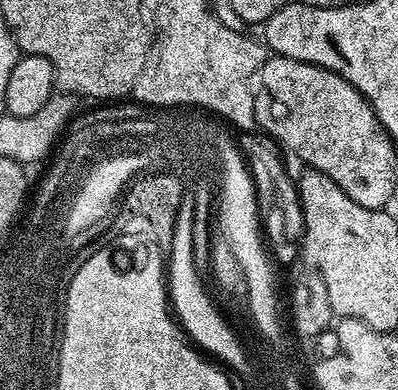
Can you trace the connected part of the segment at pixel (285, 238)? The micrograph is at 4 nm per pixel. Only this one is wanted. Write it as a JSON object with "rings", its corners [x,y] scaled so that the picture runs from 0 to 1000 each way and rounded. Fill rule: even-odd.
{"rings":[[[618,338],[598,364],[618,397],[621,428],[646,487],[651,551],[658,556],[663,600],[678,628],[686,664],[701,677],[729,677],[754,656],[754,623],[766,603],[759,521],[751,518],[746,469],[726,451],[701,395],[673,369],[648,359],[641,341]]]}

